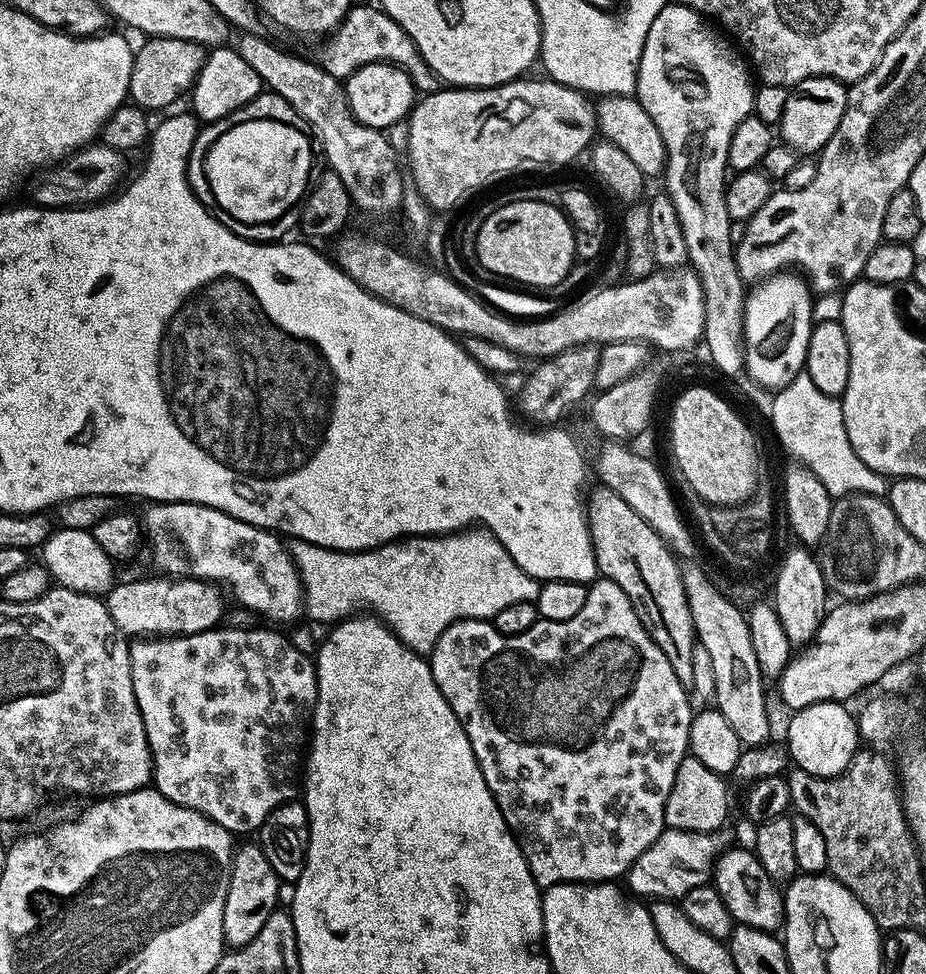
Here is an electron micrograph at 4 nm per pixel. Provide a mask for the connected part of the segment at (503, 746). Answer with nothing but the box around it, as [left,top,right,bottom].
[430,579,716,890]

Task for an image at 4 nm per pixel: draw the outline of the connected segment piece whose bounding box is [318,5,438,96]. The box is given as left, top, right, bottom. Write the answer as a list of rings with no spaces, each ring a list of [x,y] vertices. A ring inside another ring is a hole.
[[[353,7],[344,23],[331,37],[330,43],[331,46],[326,47],[318,57],[318,63],[336,80],[346,82],[357,70],[364,69],[366,65],[384,63],[406,70],[421,95],[431,95],[437,91],[438,79],[423,60],[415,42],[379,7]]]

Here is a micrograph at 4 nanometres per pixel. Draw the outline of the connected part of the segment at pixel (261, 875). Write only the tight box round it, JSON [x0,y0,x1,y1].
[224,842,282,950]

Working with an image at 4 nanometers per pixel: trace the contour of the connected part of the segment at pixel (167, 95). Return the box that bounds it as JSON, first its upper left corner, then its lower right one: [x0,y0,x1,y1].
[128,36,206,114]

